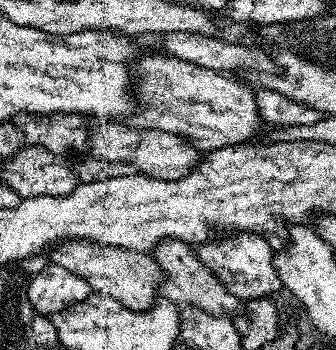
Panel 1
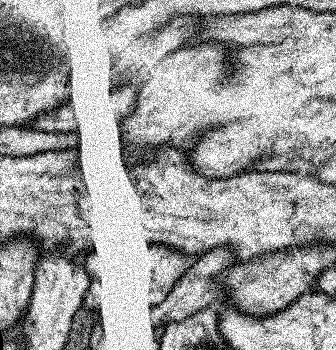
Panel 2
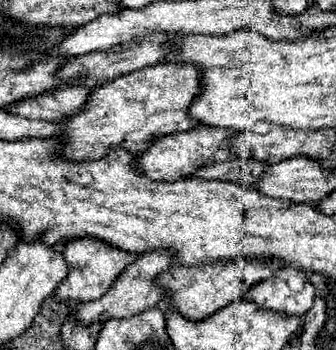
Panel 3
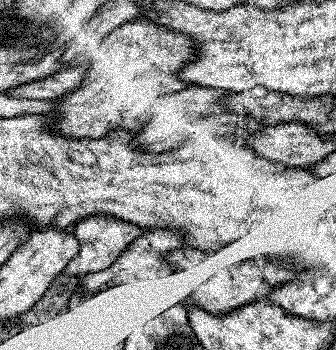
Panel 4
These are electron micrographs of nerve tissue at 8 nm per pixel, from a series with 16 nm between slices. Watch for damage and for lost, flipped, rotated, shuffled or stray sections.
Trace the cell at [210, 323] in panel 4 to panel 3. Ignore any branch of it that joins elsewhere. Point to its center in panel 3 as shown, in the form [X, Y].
[242, 335]

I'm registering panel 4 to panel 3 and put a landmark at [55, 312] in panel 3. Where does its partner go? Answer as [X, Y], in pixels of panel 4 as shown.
[64, 285]

